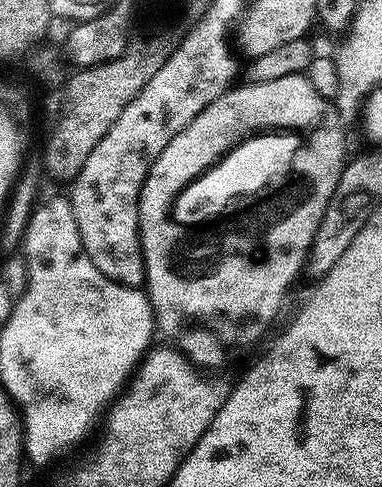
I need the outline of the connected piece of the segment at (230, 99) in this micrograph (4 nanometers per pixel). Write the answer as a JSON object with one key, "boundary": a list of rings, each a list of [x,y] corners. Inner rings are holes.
{"boundary":[[[308,75],[284,76],[283,78],[271,78],[271,82],[246,82],[238,83],[236,86],[223,93],[207,110],[200,112],[186,128],[179,130],[171,142],[159,154],[159,158],[151,166],[144,184],[141,185],[141,202],[137,206],[137,227],[141,237],[141,253],[145,259],[145,283],[147,295],[153,314],[155,317],[155,328],[169,340],[174,340],[176,347],[183,353],[185,359],[198,369],[221,368],[229,360],[229,351],[234,348],[241,352],[244,348],[249,348],[252,344],[257,344],[261,340],[261,335],[269,328],[269,323],[277,316],[277,311],[281,308],[281,303],[285,300],[285,291],[293,284],[293,279],[301,272],[301,267],[305,264],[305,256],[310,255],[313,240],[317,236],[317,231],[321,225],[321,219],[325,217],[327,206],[331,202],[331,194],[335,194],[335,186],[339,186],[339,178],[347,163],[345,156],[345,132],[346,125],[342,124],[341,116],[331,100],[319,94],[318,90],[309,81]],[[267,124],[287,124],[285,130],[299,132],[301,128],[307,128],[315,136],[311,136],[311,148],[307,154],[299,154],[299,168],[307,172],[313,182],[317,182],[317,216],[313,224],[277,224],[269,232],[265,232],[259,242],[247,242],[243,244],[243,256],[227,256],[223,264],[211,264],[201,288],[191,288],[187,286],[193,280],[183,280],[177,278],[165,264],[163,256],[165,250],[171,248],[173,238],[177,228],[169,222],[165,222],[165,210],[169,200],[173,198],[175,190],[187,180],[191,174],[203,174],[213,172],[215,168],[209,164],[211,158],[215,158],[225,146],[231,150],[231,154],[241,146],[241,140],[251,136],[251,130],[257,126],[267,126]]]}

